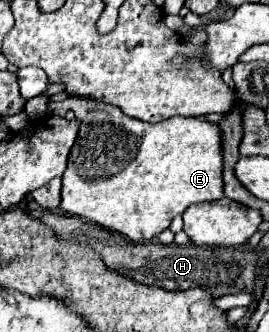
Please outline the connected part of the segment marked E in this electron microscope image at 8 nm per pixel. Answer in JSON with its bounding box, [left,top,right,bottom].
[49,98,223,242]

